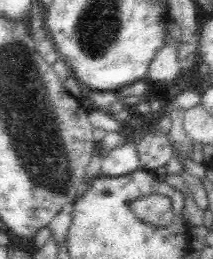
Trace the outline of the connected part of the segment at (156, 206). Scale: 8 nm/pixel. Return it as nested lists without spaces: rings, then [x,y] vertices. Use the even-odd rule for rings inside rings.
[[[163,194],[138,197],[130,203],[130,208],[139,219],[155,227],[167,227],[174,217],[171,199]]]

